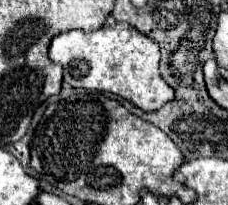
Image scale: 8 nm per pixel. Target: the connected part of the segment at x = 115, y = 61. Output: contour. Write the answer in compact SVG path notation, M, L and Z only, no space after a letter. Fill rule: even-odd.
M118 21L114 27L100 27L96 31L66 31L52 39L48 55L54 63L64 67L64 81L72 87L108 91L132 101L142 111L156 111L174 99L174 89L160 75L160 47L154 39Z

